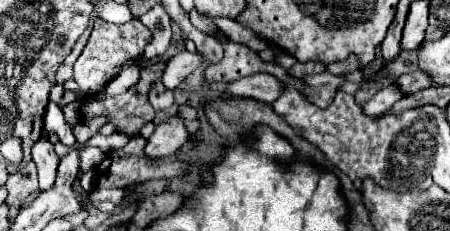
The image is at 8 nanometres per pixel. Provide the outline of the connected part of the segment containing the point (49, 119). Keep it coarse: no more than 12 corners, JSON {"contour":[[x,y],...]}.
{"contour":[[49,102],[43,122],[59,142],[75,144],[73,126],[63,110]]}

